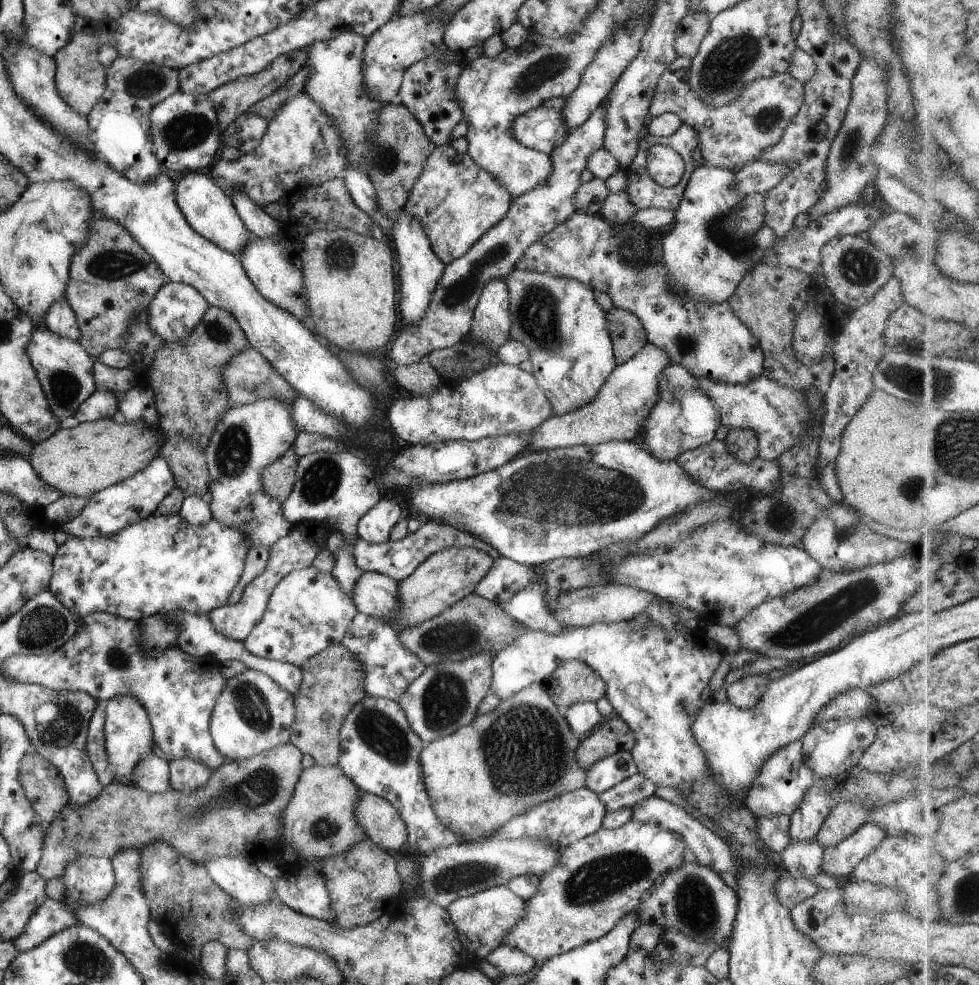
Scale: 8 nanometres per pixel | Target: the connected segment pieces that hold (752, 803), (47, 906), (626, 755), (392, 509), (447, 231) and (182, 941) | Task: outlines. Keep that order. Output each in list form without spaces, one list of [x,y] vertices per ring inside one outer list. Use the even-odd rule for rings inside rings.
[[[802,739],[786,744],[778,752],[774,752],[760,768],[758,776],[754,778],[750,790],[744,799],[744,806],[755,817],[766,817],[771,815],[786,814],[791,816],[802,802],[806,788],[810,788],[814,780],[812,770],[806,766],[802,755]]]
[[[47,899],[32,914],[26,930],[18,938],[14,938],[13,944],[16,946],[16,950],[24,951],[35,948],[46,938],[50,938],[56,932],[60,932],[62,928],[78,925],[78,920],[72,914],[74,912],[66,904]]]
[[[616,752],[588,768],[586,786],[591,792],[598,795],[613,789],[621,784],[628,776],[638,773],[631,752]]]
[[[382,498],[358,522],[358,537],[368,544],[390,541],[392,528],[398,524],[403,514],[402,508],[394,500]]]
[[[441,145],[430,154],[403,208],[424,224],[434,253],[446,266],[464,256],[478,238],[496,226],[508,213],[512,200],[510,192],[490,172],[478,167],[469,155]]]
[[[154,840],[148,845],[140,848],[140,886],[146,896],[150,908],[150,919],[156,923],[166,934],[172,943],[180,948],[198,948],[201,949],[206,942],[219,941],[228,949],[242,948],[248,951],[256,941],[250,936],[246,936],[234,922],[234,910],[238,908],[238,902],[231,898],[226,892],[223,892],[206,874],[206,870],[200,866],[200,863],[194,863],[188,860],[175,850],[160,840]]]

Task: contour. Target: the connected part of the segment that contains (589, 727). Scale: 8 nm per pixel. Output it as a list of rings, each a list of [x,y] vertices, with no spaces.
[[[576,702],[563,711],[563,716],[579,739],[587,737],[605,720],[594,702]]]

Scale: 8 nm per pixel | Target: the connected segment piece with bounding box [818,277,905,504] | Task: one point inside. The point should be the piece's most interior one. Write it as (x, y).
(860, 345)

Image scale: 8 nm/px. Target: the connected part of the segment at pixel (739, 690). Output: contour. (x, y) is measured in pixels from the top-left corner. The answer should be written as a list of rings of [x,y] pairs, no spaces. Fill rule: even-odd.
[[[766,674],[744,676],[728,688],[729,702],[738,708],[754,708],[770,682]]]

